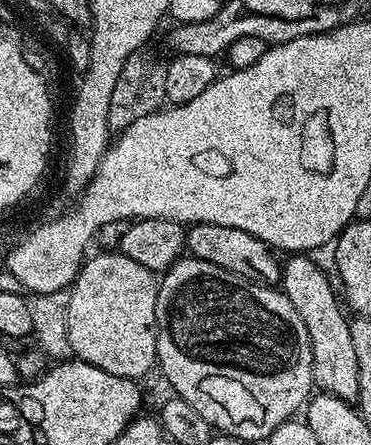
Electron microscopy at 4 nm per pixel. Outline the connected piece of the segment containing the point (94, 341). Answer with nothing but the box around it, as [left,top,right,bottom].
[69,254,159,381]

